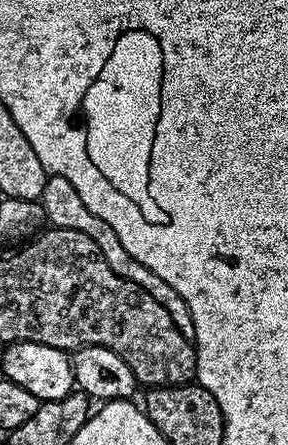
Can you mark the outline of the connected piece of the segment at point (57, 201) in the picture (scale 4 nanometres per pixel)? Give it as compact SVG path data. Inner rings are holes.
M50 175L44 185L44 193L40 202L46 214L46 223L50 227L76 229L80 233L85 233L87 237L92 237L92 241L96 241L96 245L100 249L102 259L108 261L108 265L112 265L112 269L117 275L140 285L140 289L144 289L149 295L156 297L156 301L160 301L160 305L164 305L164 309L168 309L168 317L172 317L172 321L176 321L176 329L180 329L180 333L184 333L187 337L193 336L192 313L188 309L184 297L180 297L180 293L176 293L176 289L172 289L172 285L168 285L168 281L160 281L160 277L156 277L156 273L152 273L152 269L140 265L140 261L136 261L136 257L132 257L132 253L128 253L128 249L124 249L124 245L120 245L120 237L116 237L114 230L104 221L100 221L100 217L96 217L96 213L92 213L92 209L88 209L88 205L84 205L84 201L80 201L80 193L76 193L76 189L72 189L72 184L66 178Z

